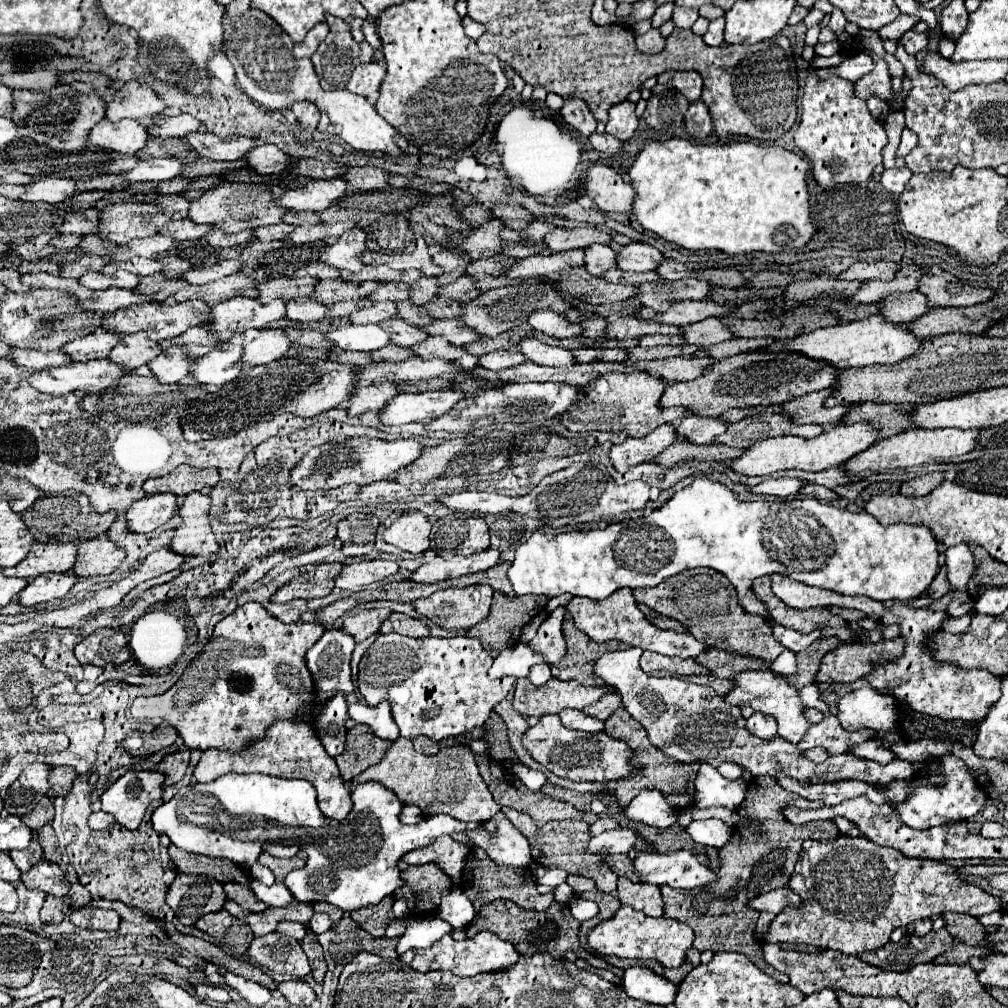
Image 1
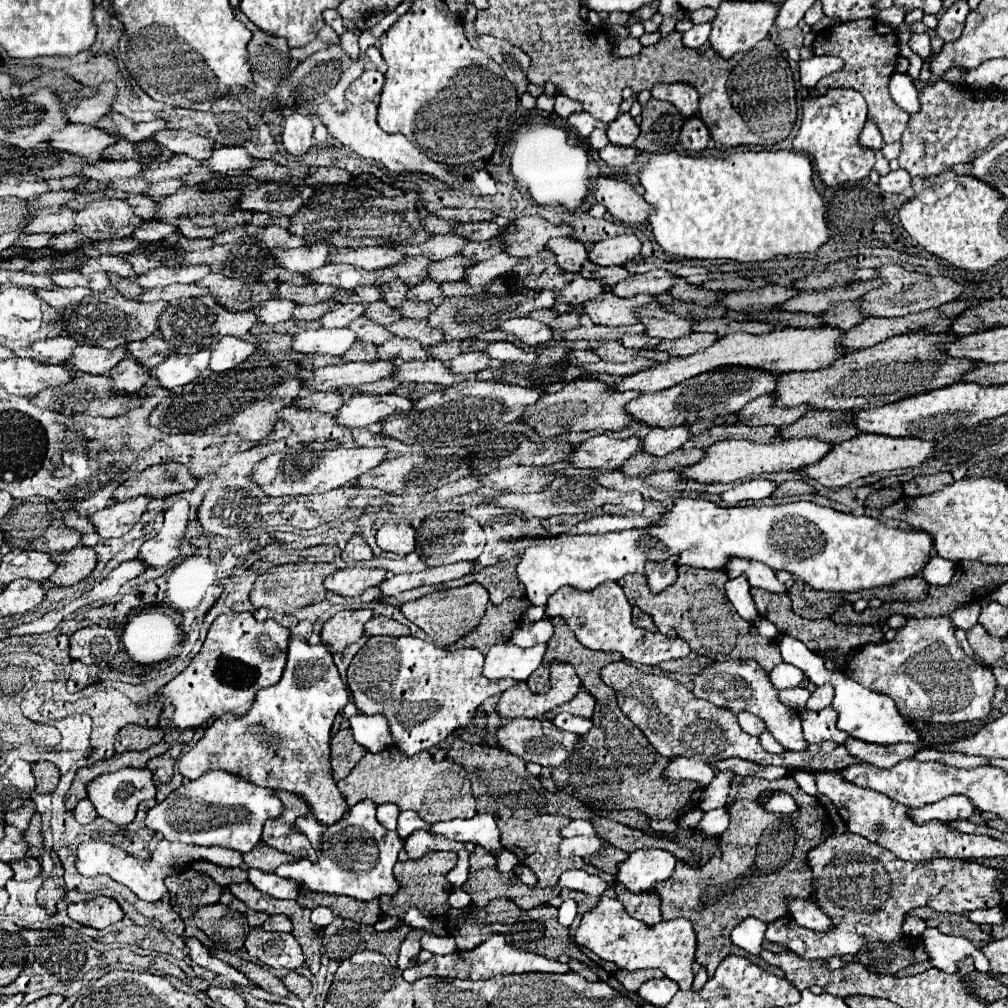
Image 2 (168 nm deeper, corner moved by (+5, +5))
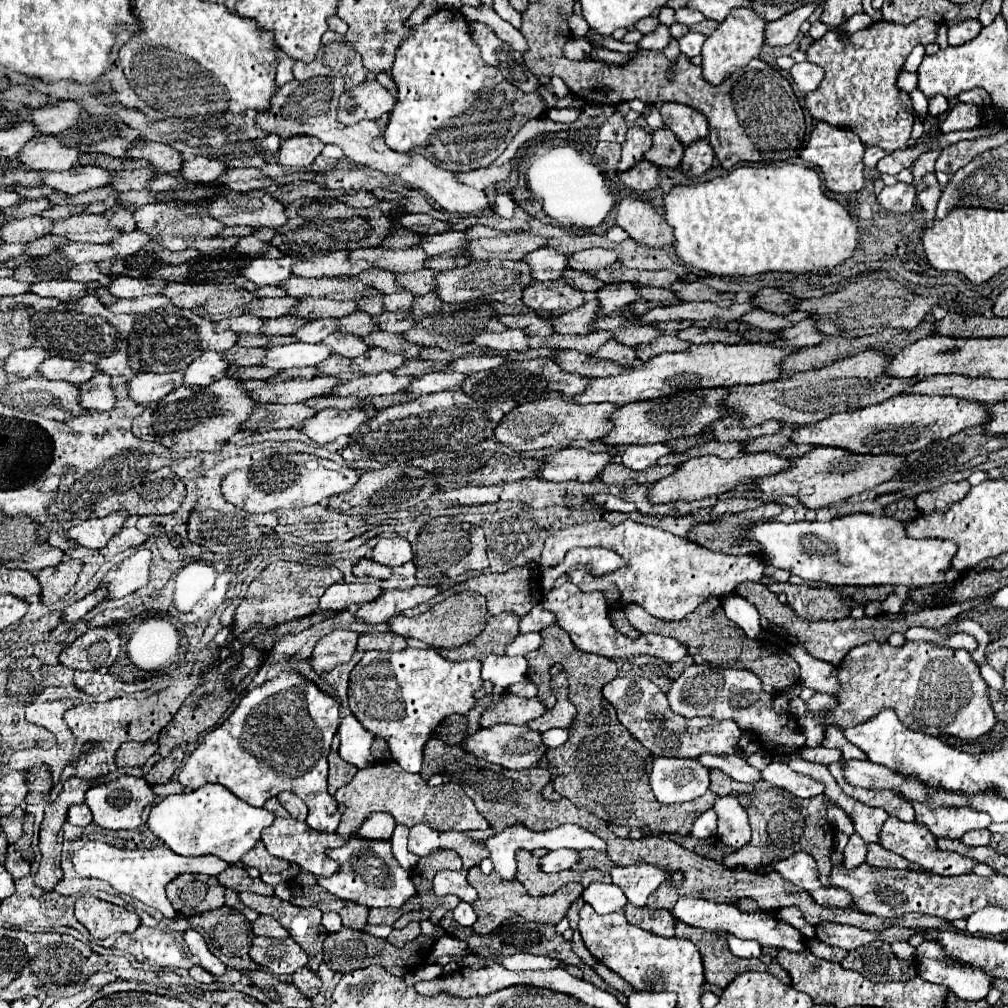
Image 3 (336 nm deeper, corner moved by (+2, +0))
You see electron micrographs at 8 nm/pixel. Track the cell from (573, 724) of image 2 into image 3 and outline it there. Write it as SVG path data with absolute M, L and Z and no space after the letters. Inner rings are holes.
M553 728L543 732L543 742L549 748L557 748L561 744L565 744L565 740L569 738L569 728Z

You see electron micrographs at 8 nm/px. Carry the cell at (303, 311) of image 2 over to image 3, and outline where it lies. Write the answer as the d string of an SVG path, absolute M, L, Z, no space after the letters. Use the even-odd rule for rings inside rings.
M281 316L281 318L275 318L275 320L267 320L265 326L263 326L263 334L269 334L269 336L277 336L277 334L295 334L297 328L301 324L305 324L309 320L303 320L303 318L295 318L295 316Z

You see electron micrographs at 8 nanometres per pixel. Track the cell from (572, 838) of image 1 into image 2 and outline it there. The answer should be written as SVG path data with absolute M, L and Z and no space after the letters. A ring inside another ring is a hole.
M542 815L536 817L532 821L520 821L520 819L496 819L500 823L500 831L502 831L502 839L504 839L504 847L508 847L508 851L512 851L522 865L526 865L534 875L536 875L536 889L544 889L544 887L554 887L560 879L560 875L568 869L582 869L586 873L598 875L608 883L614 883L616 879L604 871L598 871L596 867L584 863L582 859L560 859L560 855L556 855L558 845L560 845L560 827L564 827L564 823L568 823L568 817L560 817L560 815Z

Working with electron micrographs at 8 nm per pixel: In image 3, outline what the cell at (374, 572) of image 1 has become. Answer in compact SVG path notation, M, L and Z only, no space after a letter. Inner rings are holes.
M337 582L325 590L325 596L319 600L319 608L323 610L335 610L335 608L347 608L349 604L363 604L371 602L381 594L381 588L375 584L347 584Z

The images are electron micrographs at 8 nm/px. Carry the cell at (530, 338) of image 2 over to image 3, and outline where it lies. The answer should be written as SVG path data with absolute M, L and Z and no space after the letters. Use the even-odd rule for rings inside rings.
M505 330L501 334L497 332L485 332L473 338L473 342L481 346L489 346L495 350L517 350L517 352L527 352L527 334L523 330Z

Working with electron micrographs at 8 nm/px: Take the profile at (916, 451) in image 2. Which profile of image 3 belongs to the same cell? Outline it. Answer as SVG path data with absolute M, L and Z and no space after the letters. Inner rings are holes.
M815 448L815 452L807 452L801 458L795 458L793 466L781 474L767 476L757 482L757 488L765 494L791 494L797 496L799 502L807 508L823 508L827 504L851 498L861 494L867 488L883 484L899 474L899 464L903 464L903 456L883 454L883 456L859 456L847 452L845 448Z

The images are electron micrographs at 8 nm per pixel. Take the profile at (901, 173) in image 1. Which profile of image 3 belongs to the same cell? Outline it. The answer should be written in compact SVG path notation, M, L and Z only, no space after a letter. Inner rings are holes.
M897 182L893 186L885 186L877 198L879 198L881 206L885 206L891 212L907 212L913 208L915 194L917 194L915 184Z

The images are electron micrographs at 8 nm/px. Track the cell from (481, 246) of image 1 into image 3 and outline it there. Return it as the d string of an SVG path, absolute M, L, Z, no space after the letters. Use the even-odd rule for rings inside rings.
M367 248L367 250L353 250L349 254L351 258L363 258L373 262L377 268L389 270L389 272L415 272L425 268L425 260L429 258L429 254L419 248Z

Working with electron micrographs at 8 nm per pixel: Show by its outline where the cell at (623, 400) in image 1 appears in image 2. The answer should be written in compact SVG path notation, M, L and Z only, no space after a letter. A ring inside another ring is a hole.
M576 379L568 383L562 391L552 395L542 395L534 405L526 407L520 421L530 425L540 437L554 437L566 433L580 433L580 431L620 431L632 423L632 417L624 411L624 405L630 399L636 399L638 391L608 391L608 385L596 379Z

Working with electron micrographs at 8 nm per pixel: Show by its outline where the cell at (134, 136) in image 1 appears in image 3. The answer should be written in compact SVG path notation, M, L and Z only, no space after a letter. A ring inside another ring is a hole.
M41 134L35 140L27 142L19 154L23 168L27 170L51 170L63 172L77 166L81 154L77 148L63 144L57 136Z

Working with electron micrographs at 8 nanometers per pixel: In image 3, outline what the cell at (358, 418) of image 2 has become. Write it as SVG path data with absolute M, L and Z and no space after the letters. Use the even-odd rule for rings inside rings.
M349 408L349 410L319 410L313 418L305 420L301 430L315 440L317 444L333 442L337 436L351 434L355 428L365 424L371 418L363 408Z

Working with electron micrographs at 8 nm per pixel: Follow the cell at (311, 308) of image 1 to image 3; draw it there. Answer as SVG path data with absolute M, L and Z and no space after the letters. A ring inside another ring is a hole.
M243 314L243 316L239 316L239 318L225 318L225 320L221 320L221 322L217 322L217 330L233 330L233 332L261 332L261 328L263 328L263 324L265 324L265 320L259 320L259 316L247 316L247 314Z

